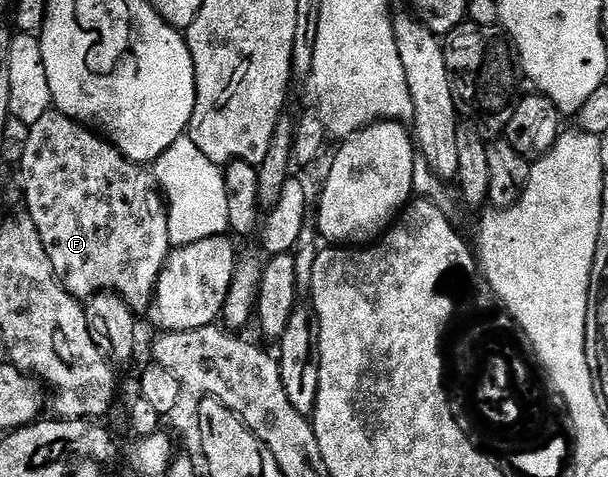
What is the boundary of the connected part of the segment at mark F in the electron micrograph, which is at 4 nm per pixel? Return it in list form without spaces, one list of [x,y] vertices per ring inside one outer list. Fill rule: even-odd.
[[[57,111],[36,119],[27,133],[30,134],[22,149],[22,185],[26,188],[24,209],[32,223],[36,223],[36,231],[40,231],[55,275],[73,297],[85,299],[93,293],[118,293],[135,314],[145,314],[154,300],[158,276],[172,248],[166,202],[153,172],[136,161],[129,161],[95,130]]]

